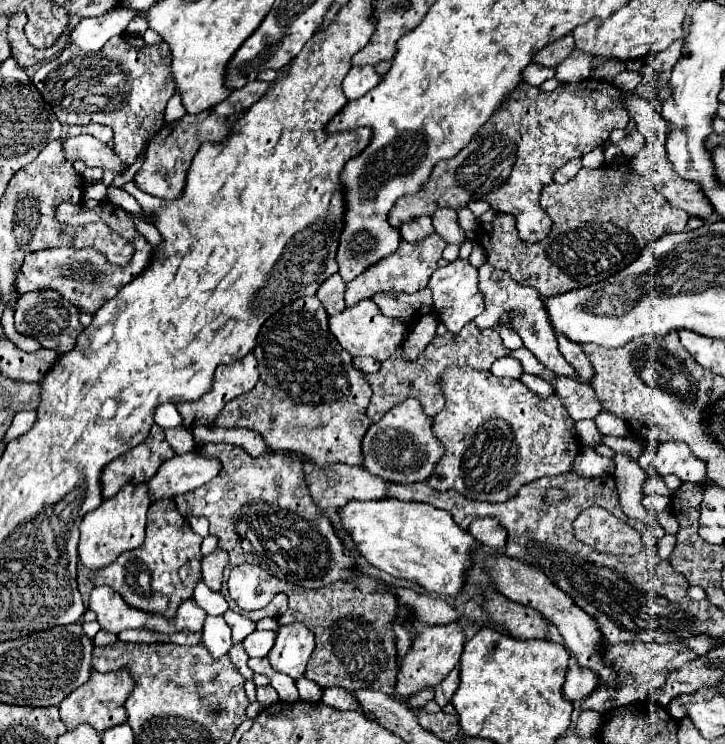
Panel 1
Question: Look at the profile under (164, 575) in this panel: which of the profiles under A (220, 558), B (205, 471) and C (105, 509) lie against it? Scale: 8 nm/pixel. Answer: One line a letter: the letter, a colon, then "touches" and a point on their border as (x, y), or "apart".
A: touches (201, 567)
B: touches (163, 498)
C: touches (133, 548)

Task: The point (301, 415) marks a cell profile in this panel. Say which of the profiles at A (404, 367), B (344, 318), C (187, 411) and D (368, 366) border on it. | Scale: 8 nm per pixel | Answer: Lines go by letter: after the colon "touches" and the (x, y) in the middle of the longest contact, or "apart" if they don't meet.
A: touches (370, 398)
B: touches (336, 339)
C: touches (243, 392)
D: touches (355, 367)

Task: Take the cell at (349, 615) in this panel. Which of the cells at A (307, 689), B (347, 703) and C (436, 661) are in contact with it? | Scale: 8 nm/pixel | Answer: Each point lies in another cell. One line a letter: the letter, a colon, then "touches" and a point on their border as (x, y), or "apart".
A: touches (312, 680)
B: touches (338, 686)
C: touches (396, 678)

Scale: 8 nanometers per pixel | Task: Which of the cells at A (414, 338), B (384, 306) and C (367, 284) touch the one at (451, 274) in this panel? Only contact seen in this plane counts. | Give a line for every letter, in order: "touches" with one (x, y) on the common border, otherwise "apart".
A: touches (436, 314)
B: touches (431, 297)
C: touches (430, 277)

